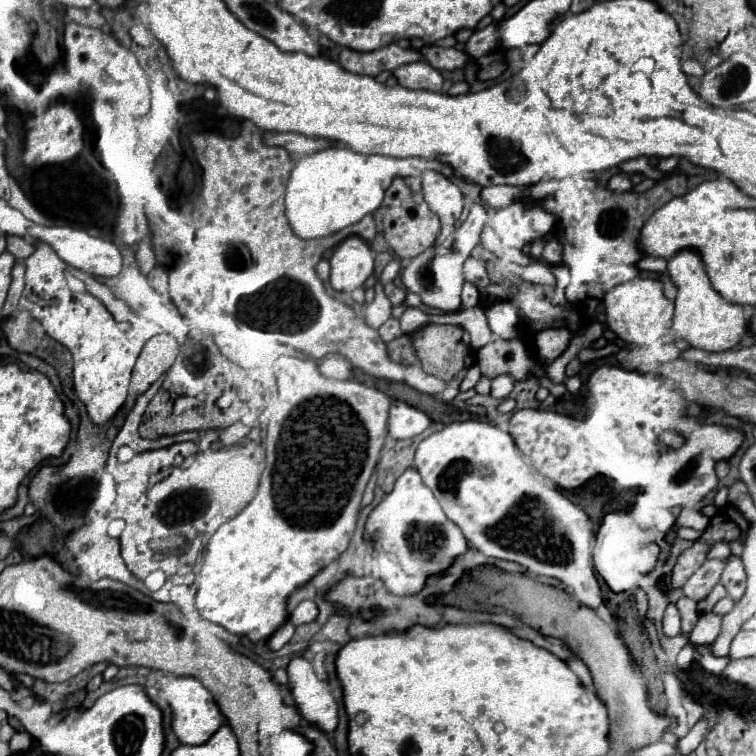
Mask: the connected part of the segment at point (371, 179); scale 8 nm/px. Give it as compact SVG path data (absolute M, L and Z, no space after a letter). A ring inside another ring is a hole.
M331 146L315 154L299 156L293 164L285 192L285 216L293 232L303 240L331 236L375 212L381 206L385 190L391 186L393 178L419 176L423 170L439 170L447 176L453 174L445 168L445 164L437 164L437 160L361 156L347 146Z

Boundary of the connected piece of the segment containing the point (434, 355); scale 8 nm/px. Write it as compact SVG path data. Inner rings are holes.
M427 324L425 328L411 334L411 338L421 368L427 374L449 382L457 372L463 370L465 352L469 348L465 348L461 326Z

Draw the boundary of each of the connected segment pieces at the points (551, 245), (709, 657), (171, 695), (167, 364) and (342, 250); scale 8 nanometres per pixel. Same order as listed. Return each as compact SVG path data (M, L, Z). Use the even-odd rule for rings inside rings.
M555 236L549 238L549 240L545 240L543 260L545 260L545 262L551 262L551 264L561 262L561 244L559 244L559 240L557 240Z
M703 654L699 658L699 666L707 672L707 674L715 674L719 676L725 670L725 664L729 662L729 658L715 658L713 654Z
M173 678L159 688L159 696L165 698L173 710L171 728L181 744L203 744L205 740L209 740L209 736L213 736L213 732L217 732L221 724L225 724L225 718L219 712L211 692L197 678Z
M171 334L153 336L143 346L141 356L133 370L133 376L141 376L141 394L149 390L149 386L173 366L179 352L181 352L181 346Z
M349 236L333 252L329 266L331 288L337 292L351 292L363 286L363 282L373 274L375 252L363 238Z

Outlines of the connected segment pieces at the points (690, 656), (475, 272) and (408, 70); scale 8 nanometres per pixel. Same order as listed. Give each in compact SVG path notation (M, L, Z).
M687 644L679 654L677 654L677 670L679 672L689 672L691 664L695 662L695 652L693 648Z
M475 260L465 262L465 280L471 282L471 284L475 284L477 288L485 288L489 284L485 266L479 264L479 262L475 262Z
M413 62L399 66L395 72L395 78L401 86L411 88L411 90L441 90L443 86L443 76L439 70L435 70L429 62Z

